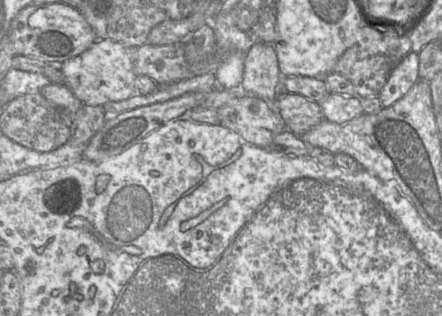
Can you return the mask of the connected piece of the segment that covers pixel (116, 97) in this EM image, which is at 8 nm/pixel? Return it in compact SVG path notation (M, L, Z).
M111 39L96 40L80 55L61 63L65 85L87 106L99 106L109 102L127 100L135 96L135 79L133 51Z

